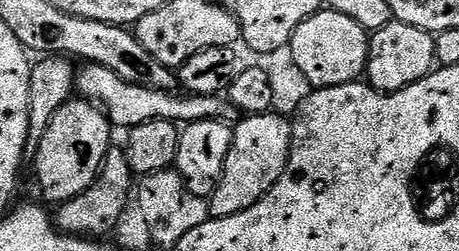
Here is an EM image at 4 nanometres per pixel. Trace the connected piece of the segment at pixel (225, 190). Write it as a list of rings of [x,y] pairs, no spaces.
[[[279,111],[263,112],[257,116],[245,115],[244,121],[235,125],[230,154],[226,154],[226,166],[222,178],[210,198],[213,217],[238,214],[250,210],[282,178],[286,162],[292,153],[293,121],[279,116]]]

